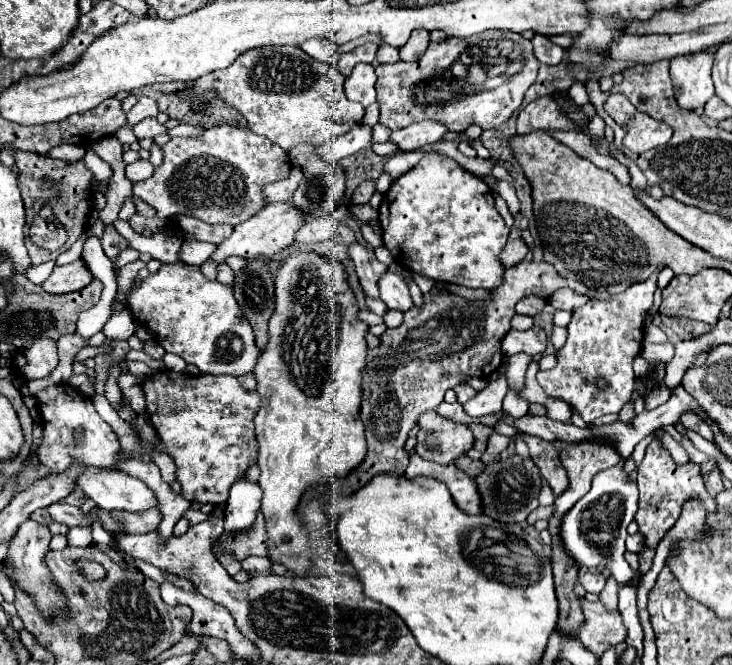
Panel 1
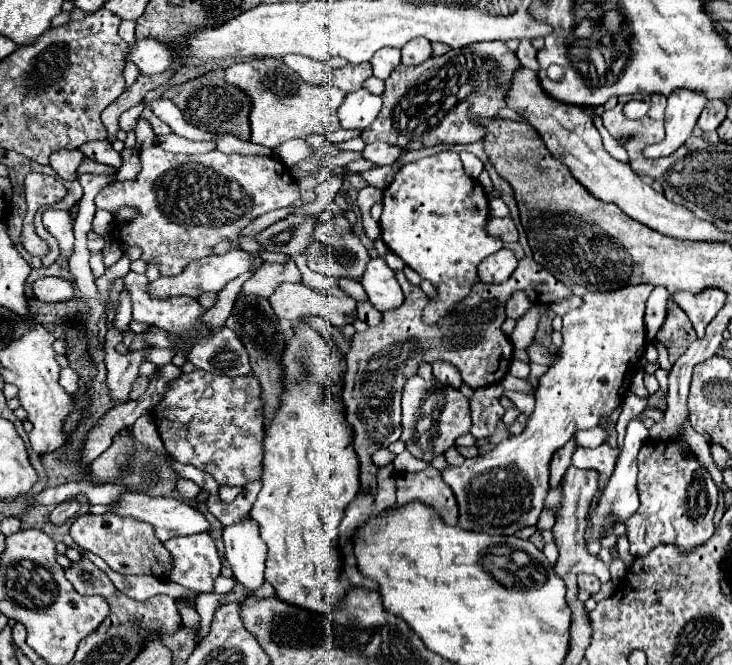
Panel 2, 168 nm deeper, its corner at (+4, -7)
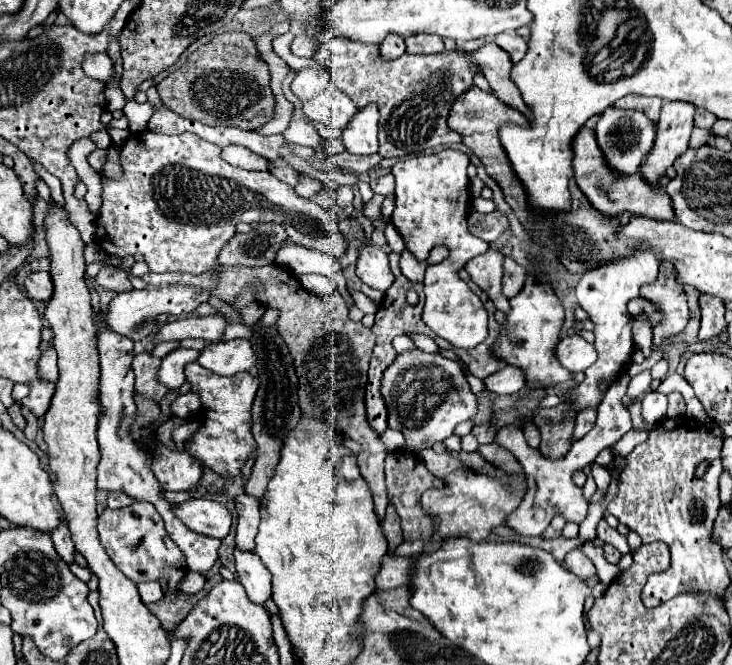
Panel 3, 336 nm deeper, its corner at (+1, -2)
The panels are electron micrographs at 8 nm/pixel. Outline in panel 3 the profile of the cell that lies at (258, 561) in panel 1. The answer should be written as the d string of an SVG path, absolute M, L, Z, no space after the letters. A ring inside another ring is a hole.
M151 581L151 583L137 583L137 589L141 593L141 601L145 605L159 601L161 595L163 595L159 583L155 583L155 581Z

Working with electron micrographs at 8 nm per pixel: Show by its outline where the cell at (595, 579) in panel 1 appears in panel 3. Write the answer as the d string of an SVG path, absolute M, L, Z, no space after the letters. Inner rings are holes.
M573 549L571 553L567 553L565 563L567 563L569 571L575 573L577 577L581 577L581 579L589 579L589 577L593 577L593 575L597 573L597 569L595 569L595 565L591 563L591 559L587 559L587 555L579 553L577 549Z

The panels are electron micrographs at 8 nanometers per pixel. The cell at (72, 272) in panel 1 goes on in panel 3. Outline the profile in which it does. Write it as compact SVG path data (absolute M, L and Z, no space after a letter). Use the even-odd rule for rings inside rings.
M49 271L31 273L25 279L25 291L33 301L49 301L53 297L53 279Z

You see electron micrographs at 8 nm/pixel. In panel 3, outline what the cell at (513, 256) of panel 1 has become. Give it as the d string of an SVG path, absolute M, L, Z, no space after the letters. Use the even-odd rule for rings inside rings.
M489 249L487 253L471 259L465 267L465 271L471 275L471 279L491 297L495 307L503 313L511 311L509 299L501 293L501 279L503 279L503 261L505 255L497 249Z

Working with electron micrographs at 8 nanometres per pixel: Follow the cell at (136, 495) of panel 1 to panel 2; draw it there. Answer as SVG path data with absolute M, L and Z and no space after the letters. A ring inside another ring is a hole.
M124 494L118 502L112 504L114 508L114 514L120 514L120 516L134 516L138 520L144 520L148 524L152 524L156 528L156 536L164 542L164 540L170 540L174 536L184 536L184 534L198 534L198 532L210 532L210 522L208 518L188 506L186 502L182 500L176 500L176 498L150 498L148 494Z

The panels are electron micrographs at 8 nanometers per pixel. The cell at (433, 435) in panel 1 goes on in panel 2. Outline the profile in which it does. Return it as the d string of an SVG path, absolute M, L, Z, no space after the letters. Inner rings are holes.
M412 376L408 384L404 384L400 440L406 444L406 450L412 456L430 462L434 456L444 454L450 446L454 446L454 440L466 434L470 430L470 424L468 398L460 390L442 384L438 378L424 380L420 376Z

